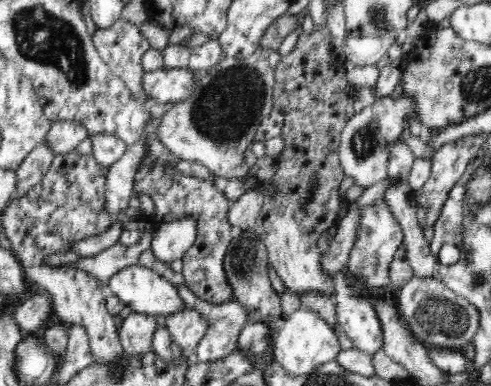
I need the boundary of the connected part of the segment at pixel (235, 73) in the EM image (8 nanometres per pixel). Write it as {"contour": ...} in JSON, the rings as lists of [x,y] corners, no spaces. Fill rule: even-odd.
{"contour":[[[258,48],[248,57],[236,59],[226,56],[216,65],[211,65],[208,69],[193,71],[194,73],[194,93],[186,101],[176,103],[169,111],[162,115],[155,139],[165,145],[165,151],[175,158],[188,161],[197,161],[205,165],[214,178],[226,180],[238,179],[245,181],[249,178],[250,166],[244,160],[244,151],[253,142],[254,136],[261,121],[270,115],[274,109],[273,89],[275,88],[274,68],[281,60],[278,49]]]}

